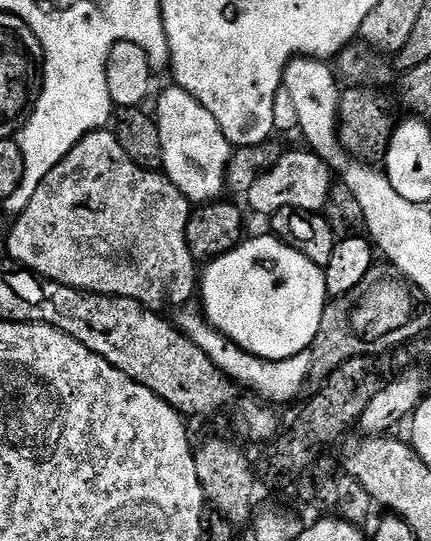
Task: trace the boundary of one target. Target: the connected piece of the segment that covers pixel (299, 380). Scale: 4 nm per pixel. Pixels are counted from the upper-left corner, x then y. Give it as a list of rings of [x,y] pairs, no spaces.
[[[184,312],[183,318],[177,321],[183,334],[189,339],[193,339],[193,343],[197,343],[197,347],[201,347],[201,351],[205,351],[205,355],[209,355],[209,359],[213,359],[213,363],[217,363],[217,367],[223,375],[234,381],[236,386],[252,389],[256,393],[256,398],[262,399],[267,403],[276,403],[275,401],[291,401],[311,380],[311,368],[313,367],[313,355],[310,351],[298,353],[284,361],[262,361],[257,355],[253,355],[249,351],[245,351],[241,347],[237,347],[237,343],[233,343],[224,333],[219,333],[211,326],[206,317],[198,312]]]

